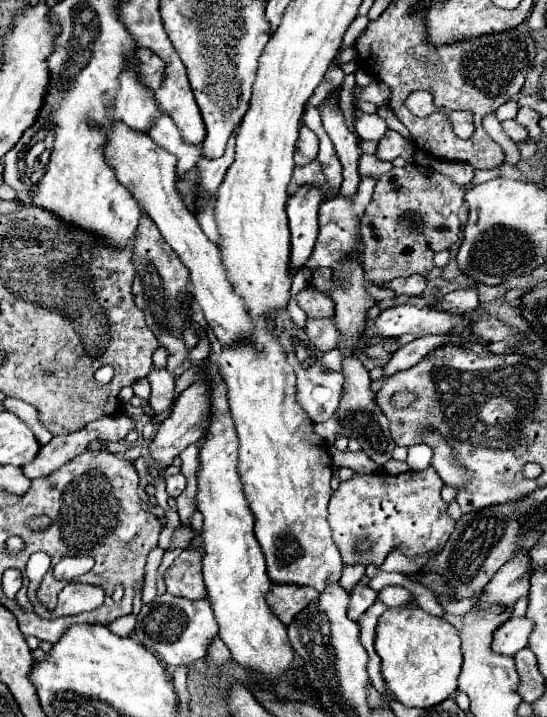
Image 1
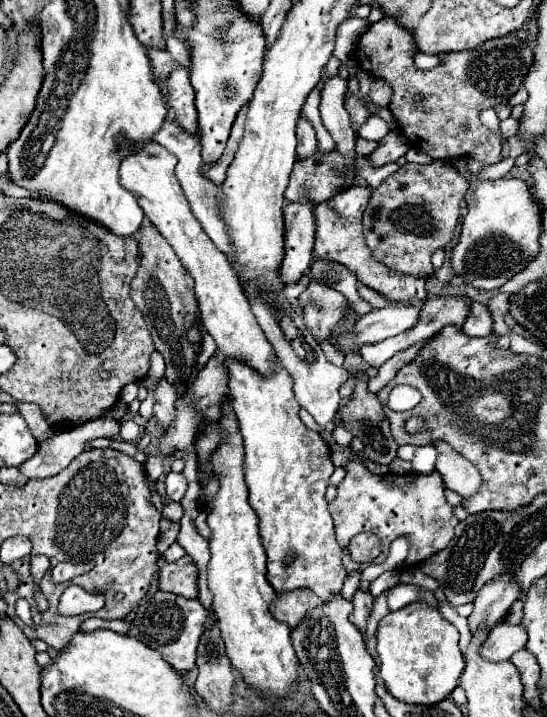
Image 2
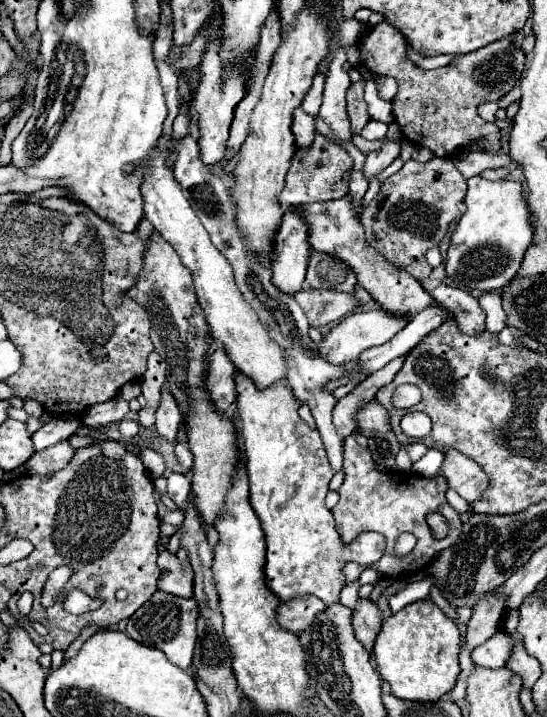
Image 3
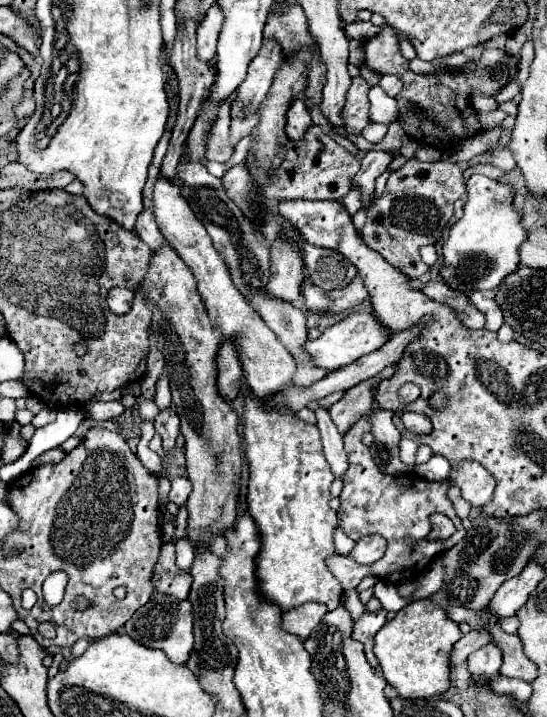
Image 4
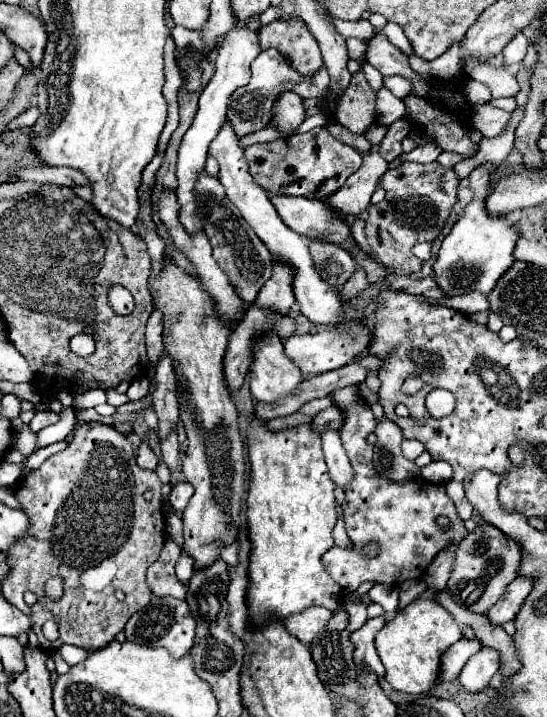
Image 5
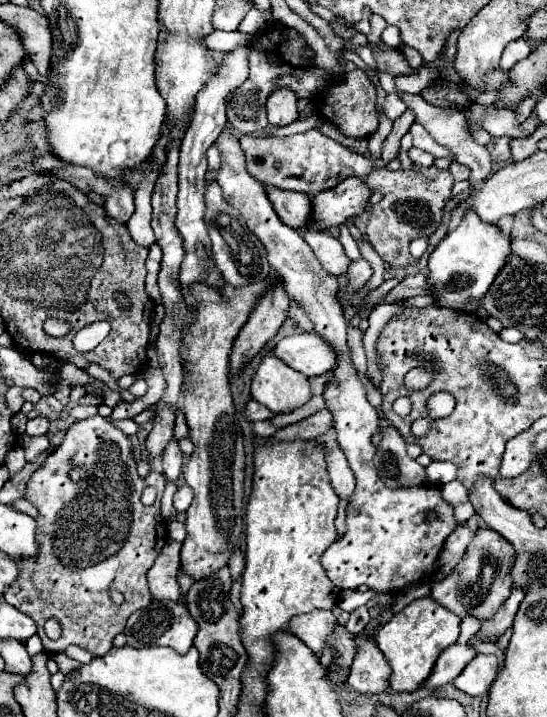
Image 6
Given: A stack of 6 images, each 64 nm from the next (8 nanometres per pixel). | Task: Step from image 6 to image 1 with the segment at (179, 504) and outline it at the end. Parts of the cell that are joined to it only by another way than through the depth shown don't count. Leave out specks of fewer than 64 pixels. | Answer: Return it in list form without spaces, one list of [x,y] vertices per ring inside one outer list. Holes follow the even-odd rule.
[[[176,474],[176,476],[170,476],[166,478],[166,492],[172,496],[172,498],[178,498],[186,488],[186,478],[182,474]]]

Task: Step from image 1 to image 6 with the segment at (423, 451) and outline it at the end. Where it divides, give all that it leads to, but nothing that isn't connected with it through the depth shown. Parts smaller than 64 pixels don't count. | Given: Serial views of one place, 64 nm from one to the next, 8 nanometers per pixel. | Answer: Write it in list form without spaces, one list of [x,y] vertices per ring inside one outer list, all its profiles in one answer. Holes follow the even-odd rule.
[[[432,462],[426,466],[426,478],[434,486],[442,486],[456,478],[456,466],[450,462]]]

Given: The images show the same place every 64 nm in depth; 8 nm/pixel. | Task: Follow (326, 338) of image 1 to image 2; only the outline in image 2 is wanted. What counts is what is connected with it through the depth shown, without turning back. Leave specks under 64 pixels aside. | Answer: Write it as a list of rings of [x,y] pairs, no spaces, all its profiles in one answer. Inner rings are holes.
[[[312,280],[298,298],[304,306],[304,324],[316,340],[328,340],[346,312],[346,298],[334,288]]]

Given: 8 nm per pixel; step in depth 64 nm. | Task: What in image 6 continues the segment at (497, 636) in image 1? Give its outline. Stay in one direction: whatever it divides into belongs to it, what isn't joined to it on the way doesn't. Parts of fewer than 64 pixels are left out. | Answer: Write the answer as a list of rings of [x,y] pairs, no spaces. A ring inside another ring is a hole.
[[[476,654],[468,666],[454,680],[454,686],[470,696],[488,694],[494,678],[498,674],[498,660],[492,654]]]

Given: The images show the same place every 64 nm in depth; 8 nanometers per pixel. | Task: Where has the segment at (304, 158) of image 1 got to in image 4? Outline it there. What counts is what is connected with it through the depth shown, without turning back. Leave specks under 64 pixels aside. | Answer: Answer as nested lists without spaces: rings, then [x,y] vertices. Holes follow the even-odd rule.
[[[298,98],[290,110],[288,110],[288,124],[286,124],[286,134],[290,140],[302,140],[304,132],[312,126],[312,118],[304,106],[304,102]]]

